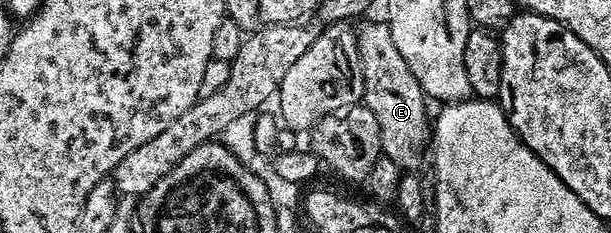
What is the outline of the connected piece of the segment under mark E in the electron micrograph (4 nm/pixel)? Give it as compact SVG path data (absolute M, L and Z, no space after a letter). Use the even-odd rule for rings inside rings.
M386 23L367 24L358 29L359 65L363 75L362 103L377 118L381 134L381 152L388 156L401 170L415 170L423 160L423 151L428 151L433 136L433 124L427 120L428 97L423 95L413 70L405 66L401 50L393 42L393 34Z

